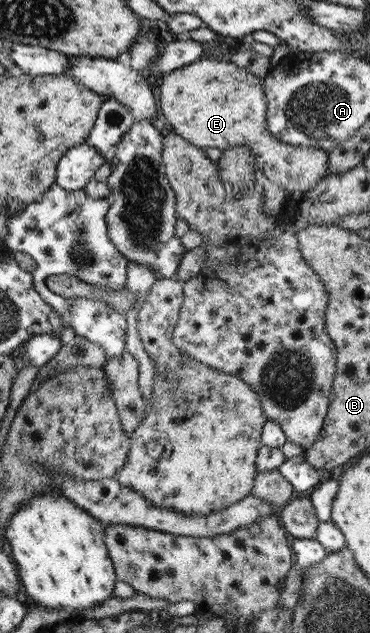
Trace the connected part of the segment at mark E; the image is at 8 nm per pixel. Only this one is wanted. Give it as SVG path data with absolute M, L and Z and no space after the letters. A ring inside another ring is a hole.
M201 57L158 81L160 113L170 131L203 150L214 147L223 152L228 147L248 147L268 181L288 194L300 191L304 195L329 174L328 151L284 144L266 130L266 98L261 80L226 57Z

